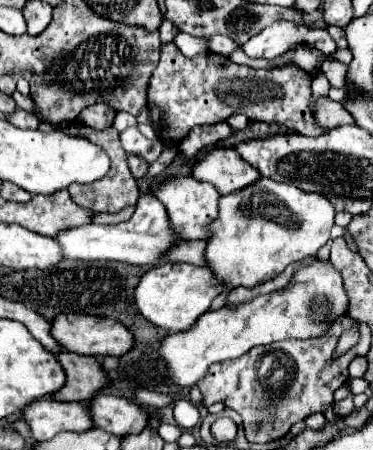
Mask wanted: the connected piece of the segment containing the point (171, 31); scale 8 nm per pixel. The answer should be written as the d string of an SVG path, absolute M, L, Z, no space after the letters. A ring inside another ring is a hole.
M165 20L159 26L159 36L161 36L161 44L167 44L167 42L171 42L177 36L177 28L171 22Z

